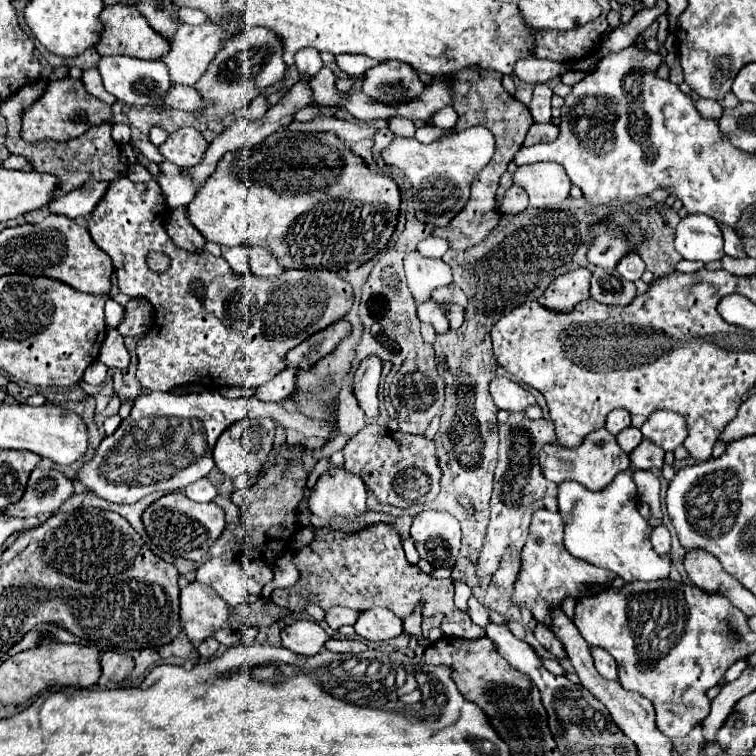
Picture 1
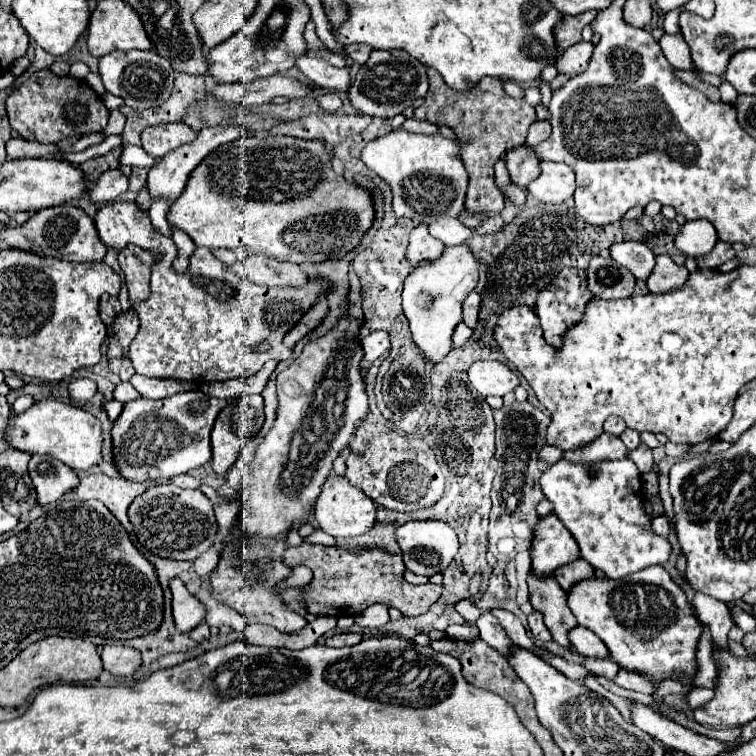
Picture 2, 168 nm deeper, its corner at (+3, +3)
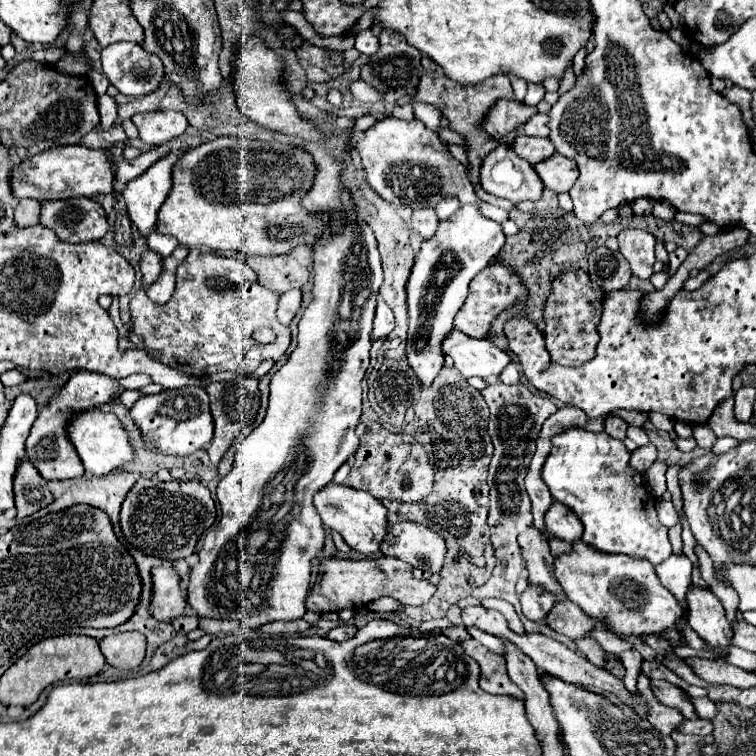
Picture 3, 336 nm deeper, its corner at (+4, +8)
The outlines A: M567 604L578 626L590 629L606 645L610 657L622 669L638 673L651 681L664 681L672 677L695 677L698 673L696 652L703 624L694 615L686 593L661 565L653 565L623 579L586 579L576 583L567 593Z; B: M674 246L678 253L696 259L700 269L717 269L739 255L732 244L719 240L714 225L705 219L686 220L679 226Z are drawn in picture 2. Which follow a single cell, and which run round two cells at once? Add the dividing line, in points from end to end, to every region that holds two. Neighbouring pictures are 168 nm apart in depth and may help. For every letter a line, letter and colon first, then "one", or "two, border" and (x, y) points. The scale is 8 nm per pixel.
A: one
B: two, border (718, 239), (708, 254), (699, 256), (696, 259)

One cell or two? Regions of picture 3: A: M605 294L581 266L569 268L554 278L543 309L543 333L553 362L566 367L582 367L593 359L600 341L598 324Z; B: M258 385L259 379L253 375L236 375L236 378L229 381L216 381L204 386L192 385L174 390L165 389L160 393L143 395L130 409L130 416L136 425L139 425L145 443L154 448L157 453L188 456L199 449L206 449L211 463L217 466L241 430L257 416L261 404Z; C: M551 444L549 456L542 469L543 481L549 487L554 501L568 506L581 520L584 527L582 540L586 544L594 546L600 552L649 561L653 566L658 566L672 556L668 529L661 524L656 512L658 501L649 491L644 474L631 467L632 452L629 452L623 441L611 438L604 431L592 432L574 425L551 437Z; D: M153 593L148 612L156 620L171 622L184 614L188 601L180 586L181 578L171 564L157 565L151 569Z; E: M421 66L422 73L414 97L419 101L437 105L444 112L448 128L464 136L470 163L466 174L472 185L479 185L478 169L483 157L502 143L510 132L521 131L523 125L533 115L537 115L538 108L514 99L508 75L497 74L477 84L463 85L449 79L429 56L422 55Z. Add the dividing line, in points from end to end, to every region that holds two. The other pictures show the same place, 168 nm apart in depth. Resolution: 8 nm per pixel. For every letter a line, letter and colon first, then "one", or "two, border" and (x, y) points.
A: one
B: two, border (203, 386), (209, 398), (209, 411), (213, 422), (213, 432), (207, 449)
C: one
D: one
E: two, border (513, 99), (508, 96), (500, 97), (489, 108), (479, 125), (482, 130), (499, 142)

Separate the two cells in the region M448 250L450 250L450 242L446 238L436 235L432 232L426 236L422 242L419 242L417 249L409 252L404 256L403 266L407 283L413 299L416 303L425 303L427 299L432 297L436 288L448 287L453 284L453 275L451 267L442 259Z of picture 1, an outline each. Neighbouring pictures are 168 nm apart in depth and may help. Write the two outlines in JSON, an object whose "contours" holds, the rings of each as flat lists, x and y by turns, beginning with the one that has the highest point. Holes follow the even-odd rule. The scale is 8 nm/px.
{"contours":[[[434,232,429,233,417,246,417,251,422,256,428,256,430,258,442,257,448,250,450,250,450,242,444,237,436,235]],[[416,249,404,256,403,266,410,292,416,303,425,303,432,297,436,288,453,284,451,267,442,257,422,256]]]}

